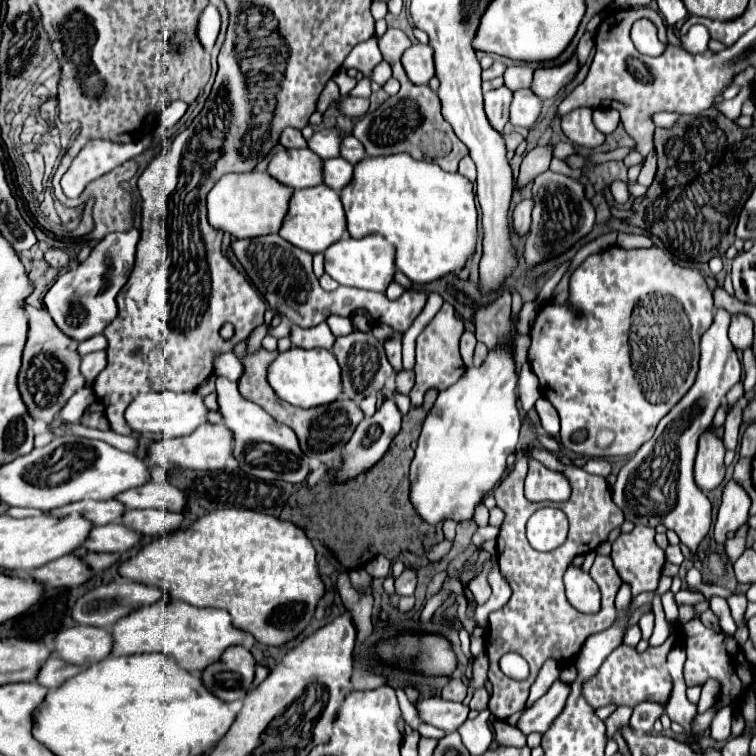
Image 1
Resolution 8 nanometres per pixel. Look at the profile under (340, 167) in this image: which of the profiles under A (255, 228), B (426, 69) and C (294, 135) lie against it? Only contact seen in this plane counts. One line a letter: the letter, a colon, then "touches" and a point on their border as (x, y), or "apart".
A: apart
B: apart
C: apart

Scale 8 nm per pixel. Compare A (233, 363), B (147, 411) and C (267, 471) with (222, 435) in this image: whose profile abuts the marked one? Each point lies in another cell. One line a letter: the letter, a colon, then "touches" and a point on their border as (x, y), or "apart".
A: apart
B: touches (187, 434)
C: touches (232, 436)

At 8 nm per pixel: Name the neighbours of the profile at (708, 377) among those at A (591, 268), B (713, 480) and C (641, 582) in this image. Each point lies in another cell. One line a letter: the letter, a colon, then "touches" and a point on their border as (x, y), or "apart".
A: touches (652, 435)
B: touches (694, 462)
C: touches (644, 525)

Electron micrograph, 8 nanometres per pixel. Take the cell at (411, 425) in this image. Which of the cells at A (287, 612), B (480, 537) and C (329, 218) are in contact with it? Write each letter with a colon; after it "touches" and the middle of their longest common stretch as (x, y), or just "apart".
A: touches (297, 525)
B: apart
C: apart

